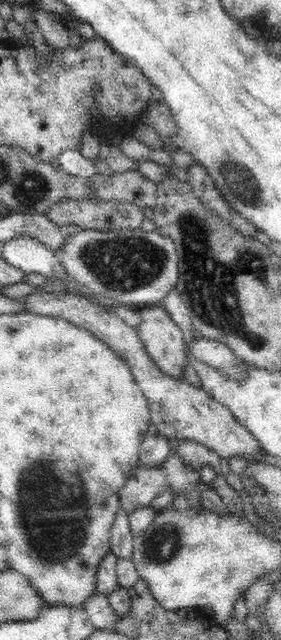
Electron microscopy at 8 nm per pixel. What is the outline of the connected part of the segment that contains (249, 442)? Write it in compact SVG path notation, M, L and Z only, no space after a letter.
M31 292L29 296L23 297L23 306L27 312L33 312L39 316L67 319L73 325L83 327L95 334L95 337L101 338L111 346L111 349L117 351L119 357L129 363L131 371L135 374L135 381L142 387L144 396L150 404L150 418L157 428L157 434L169 440L171 438L195 440L195 442L211 448L213 452L217 452L221 456L221 460L241 456L241 458L251 458L259 464L263 447L254 438L254 435L250 434L247 428L243 427L223 404L216 402L203 389L193 387L185 379L179 381L176 378L167 377L166 374L162 374L160 370L156 369L154 362L144 349L143 341L136 329L127 325L115 313L110 313L87 299L69 292L51 292L51 294L49 292Z

